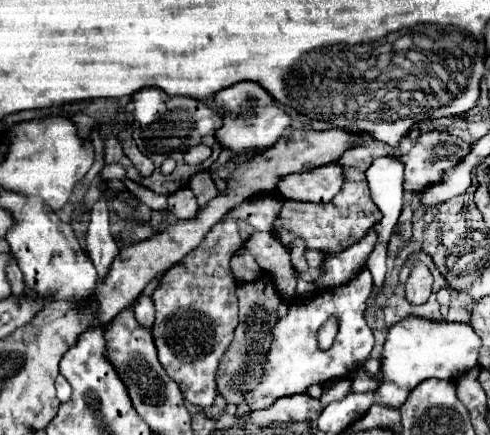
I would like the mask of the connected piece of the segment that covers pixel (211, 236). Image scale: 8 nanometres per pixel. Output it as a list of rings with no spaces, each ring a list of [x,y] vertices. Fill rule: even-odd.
[[[223,218],[223,222],[217,222],[193,252],[163,274],[157,290],[153,292],[157,308],[153,338],[159,362],[179,384],[185,400],[203,410],[213,404],[217,394],[215,372],[237,326],[237,284],[233,280],[229,260],[241,246],[243,240],[239,236],[237,220]]]

